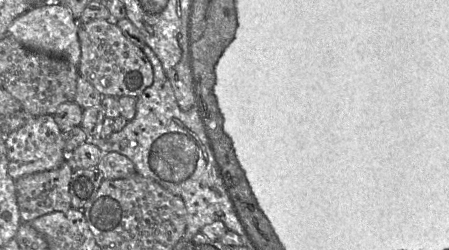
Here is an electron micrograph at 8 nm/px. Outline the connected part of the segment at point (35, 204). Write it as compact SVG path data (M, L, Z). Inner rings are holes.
M69 158L49 171L23 176L16 180L16 198L22 222L28 222L71 207L69 192L74 167Z

